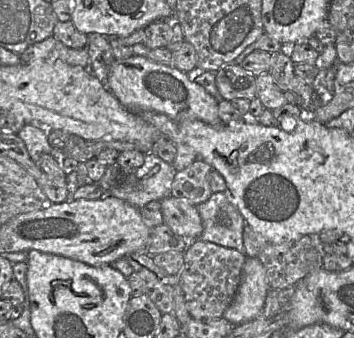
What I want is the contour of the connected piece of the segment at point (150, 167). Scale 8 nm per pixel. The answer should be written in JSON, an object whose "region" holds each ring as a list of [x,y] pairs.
{"region":[[[147,153],[142,166],[131,173],[137,185],[120,184],[109,190],[106,195],[120,198],[142,210],[151,201],[161,201],[170,195],[176,173],[172,163],[166,163],[157,155]]]}

